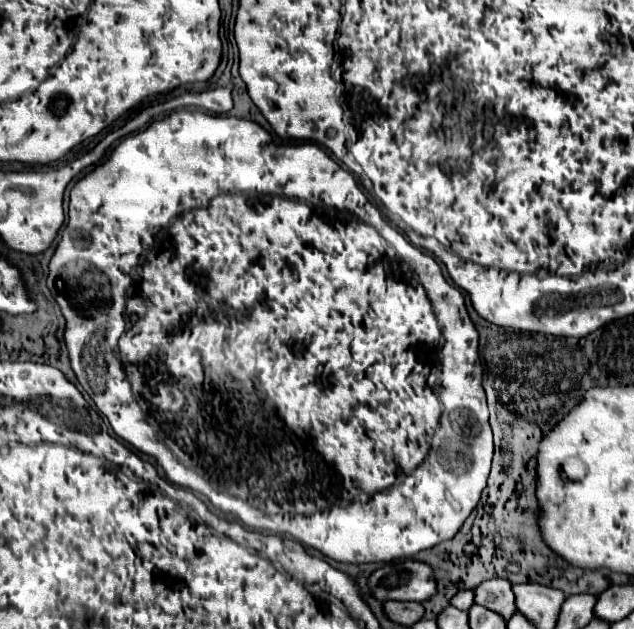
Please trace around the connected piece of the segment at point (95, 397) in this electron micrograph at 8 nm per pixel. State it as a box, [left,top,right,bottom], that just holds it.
[50,111,494,563]

